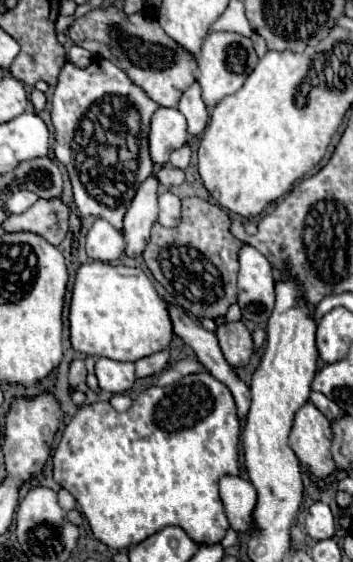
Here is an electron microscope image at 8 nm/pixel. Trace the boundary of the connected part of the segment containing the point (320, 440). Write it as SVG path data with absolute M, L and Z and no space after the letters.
M308 401L298 409L290 431L290 449L300 461L300 467L318 479L326 479L334 469L330 455L332 429L330 421Z

